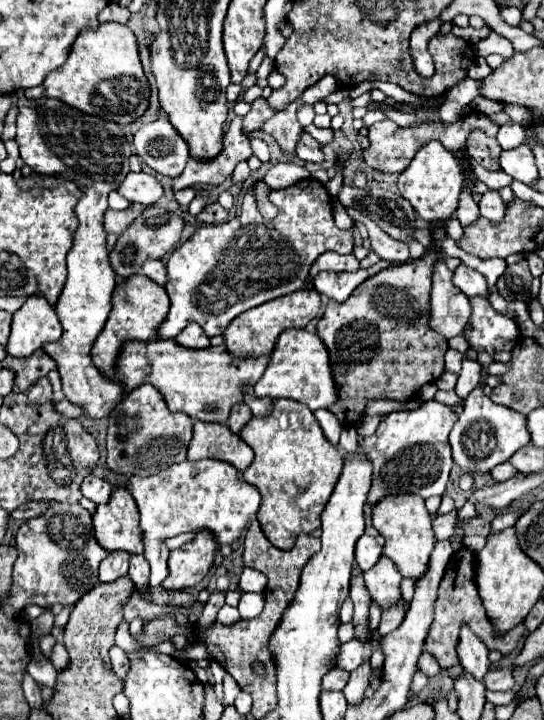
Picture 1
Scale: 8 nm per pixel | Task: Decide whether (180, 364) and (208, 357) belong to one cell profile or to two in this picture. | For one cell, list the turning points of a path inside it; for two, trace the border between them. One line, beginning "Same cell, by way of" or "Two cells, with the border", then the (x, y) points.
Same cell, by way of (193, 359)

